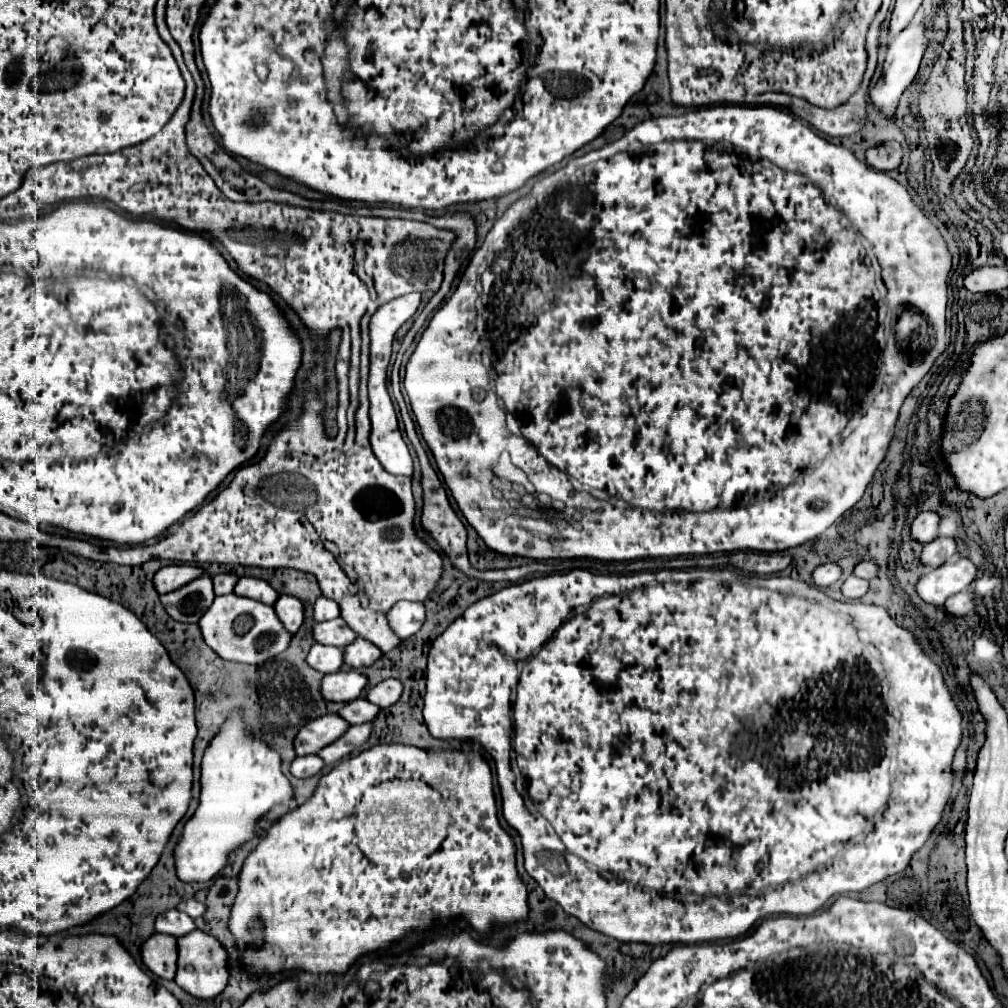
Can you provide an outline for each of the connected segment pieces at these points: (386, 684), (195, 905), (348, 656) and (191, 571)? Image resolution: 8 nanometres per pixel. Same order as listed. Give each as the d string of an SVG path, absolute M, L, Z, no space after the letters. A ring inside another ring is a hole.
M386 679L386 681L378 683L376 687L372 687L368 691L366 699L384 709L384 707L394 705L400 699L400 695L402 695L402 683L398 679Z
M188 899L188 901L182 901L182 903L180 903L178 911L184 911L184 913L188 913L192 919L196 919L196 917L200 917L200 915L206 911L206 905L200 903L200 901L196 901L196 899Z
M358 637L352 645L344 647L344 661L348 667L354 667L354 669L370 667L376 659L380 659L380 655L382 655L382 651L374 643L370 643L362 637Z
M168 565L154 575L154 585L156 585L156 591L164 595L170 591L176 591L178 587L184 587L186 583L202 575L206 575L206 569L198 565Z

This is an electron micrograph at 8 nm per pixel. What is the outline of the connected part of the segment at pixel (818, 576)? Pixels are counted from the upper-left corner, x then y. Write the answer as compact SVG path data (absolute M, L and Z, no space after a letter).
M824 563L820 565L814 575L812 575L812 583L818 587L828 587L834 581L838 581L842 575L842 567L838 563Z

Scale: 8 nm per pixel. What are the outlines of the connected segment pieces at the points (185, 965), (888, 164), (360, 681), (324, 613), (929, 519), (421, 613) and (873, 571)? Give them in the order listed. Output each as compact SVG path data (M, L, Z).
M194 929L190 935L184 935L178 939L178 973L176 983L190 995L198 999L212 999L220 995L230 979L228 969L228 953L220 945L220 941L200 929Z
M888 141L866 151L866 161L878 171L896 169L902 163L902 147L896 141Z
M344 669L332 675L324 675L322 679L322 695L328 701L354 701L360 697L362 689L368 685L368 677L354 671Z
M318 597L318 601L314 603L314 619L316 621L330 621L336 617L340 617L338 603L328 597Z
M922 511L912 523L912 537L920 543L930 543L938 535L940 515L936 511Z
M400 601L396 603L390 613L388 613L388 621L390 627L394 629L394 633L400 639L408 639L412 637L424 623L426 619L426 611L424 611L424 603L412 603L412 601Z
M860 561L854 569L854 575L862 577L862 579L874 579L878 575L878 565L872 561Z

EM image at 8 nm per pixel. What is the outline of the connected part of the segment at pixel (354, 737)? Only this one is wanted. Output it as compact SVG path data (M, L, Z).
M362 723L362 725L352 725L340 739L336 739L334 743L330 743L328 747L324 747L318 755L324 759L326 765L336 765L342 757L358 751L372 733L374 725L372 723Z

